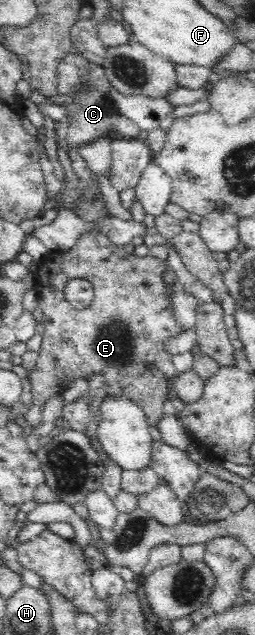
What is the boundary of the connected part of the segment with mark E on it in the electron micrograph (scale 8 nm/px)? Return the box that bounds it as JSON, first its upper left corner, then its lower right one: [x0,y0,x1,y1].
[23,232,186,428]

